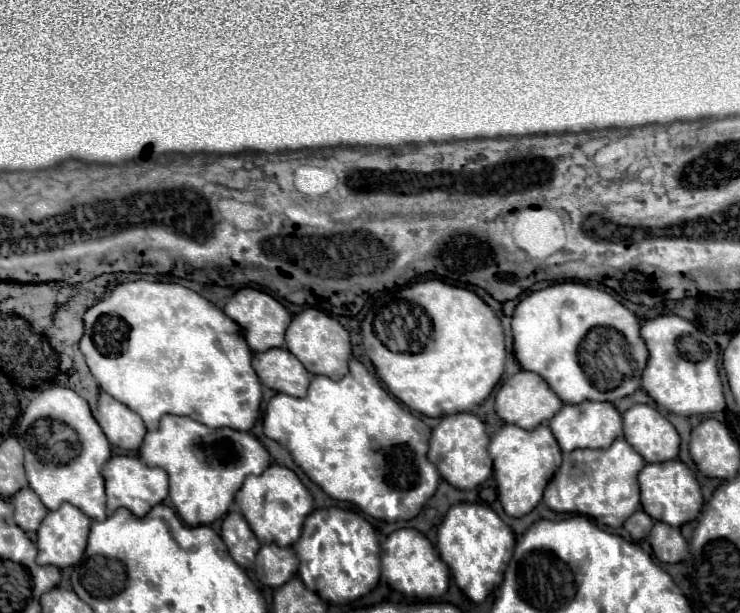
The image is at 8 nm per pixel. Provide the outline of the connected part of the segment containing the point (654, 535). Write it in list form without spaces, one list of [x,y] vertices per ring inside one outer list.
[[[656,521],[650,537],[648,537],[654,555],[662,561],[662,563],[680,563],[682,559],[688,557],[688,545],[684,541],[684,537],[680,535],[678,527],[670,527],[668,523]]]

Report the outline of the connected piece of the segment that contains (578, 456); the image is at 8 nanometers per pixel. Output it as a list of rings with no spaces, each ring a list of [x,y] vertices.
[[[616,439],[608,449],[578,449],[572,451],[560,465],[558,473],[544,491],[544,503],[558,513],[580,513],[592,517],[606,527],[622,527],[624,521],[640,507],[638,471],[644,459],[626,443]]]

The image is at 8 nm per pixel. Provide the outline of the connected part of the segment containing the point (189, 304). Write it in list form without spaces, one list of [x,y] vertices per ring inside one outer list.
[[[132,281],[132,283],[122,283],[118,287],[114,287],[114,291],[98,301],[94,307],[90,307],[84,315],[84,323],[86,323],[86,333],[80,339],[80,351],[86,357],[86,364],[90,373],[94,375],[94,379],[98,381],[100,389],[106,391],[108,395],[112,395],[114,399],[118,399],[120,403],[128,405],[134,413],[138,413],[146,425],[148,431],[156,429],[160,423],[160,417],[166,413],[172,415],[186,415],[210,429],[218,429],[218,427],[230,427],[236,431],[250,431],[260,415],[260,403],[262,403],[262,385],[260,379],[256,375],[256,371],[252,369],[252,351],[244,339],[242,329],[238,327],[238,323],[234,323],[222,309],[218,309],[216,305],[212,305],[210,301],[206,301],[204,297],[200,297],[198,293],[178,285],[178,283],[152,283],[152,281]]]

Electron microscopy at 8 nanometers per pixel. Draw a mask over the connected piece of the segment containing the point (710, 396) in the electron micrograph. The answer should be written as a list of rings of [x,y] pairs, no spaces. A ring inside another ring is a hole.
[[[660,315],[650,321],[646,321],[640,329],[640,335],[648,347],[648,363],[642,373],[642,389],[666,411],[676,415],[702,415],[702,413],[714,413],[724,409],[724,395],[722,395],[722,383],[718,375],[718,355],[712,353],[710,357],[692,363],[684,359],[676,347],[676,341],[682,333],[702,335],[698,329],[678,317],[678,315]]]

